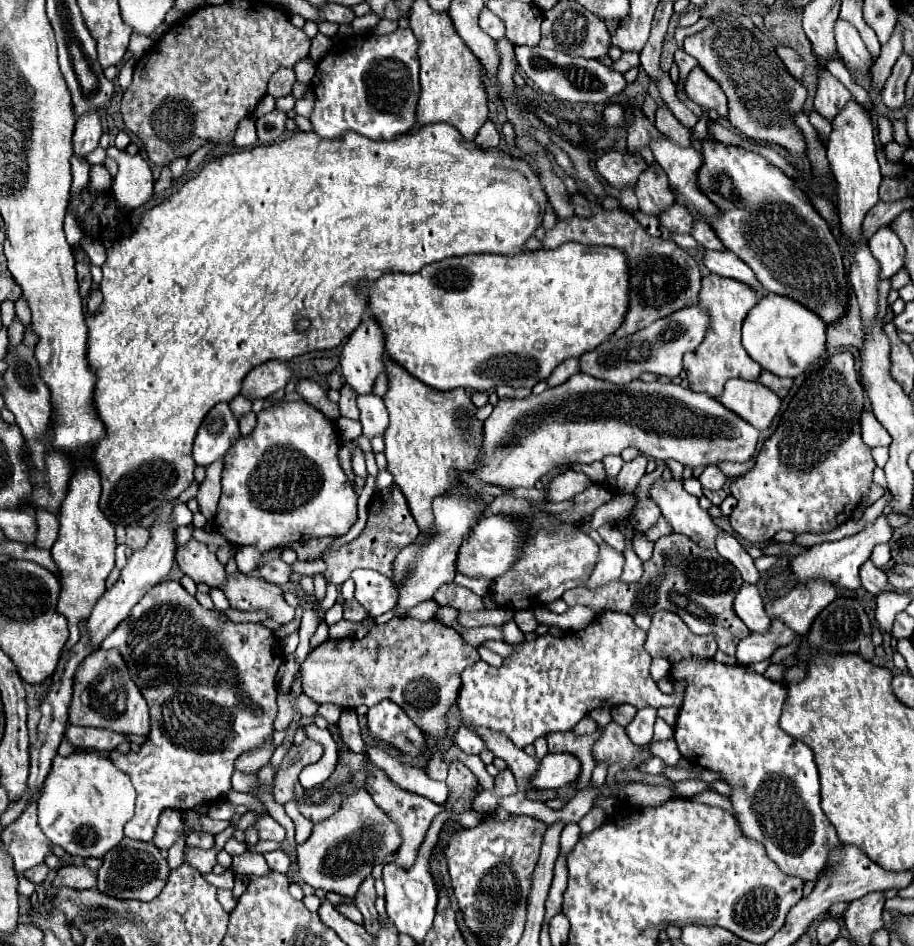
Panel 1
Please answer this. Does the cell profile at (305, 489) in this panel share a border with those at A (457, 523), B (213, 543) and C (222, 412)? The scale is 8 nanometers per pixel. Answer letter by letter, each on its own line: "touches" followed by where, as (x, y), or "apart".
A: apart
B: touches (222, 535)
C: touches (231, 447)

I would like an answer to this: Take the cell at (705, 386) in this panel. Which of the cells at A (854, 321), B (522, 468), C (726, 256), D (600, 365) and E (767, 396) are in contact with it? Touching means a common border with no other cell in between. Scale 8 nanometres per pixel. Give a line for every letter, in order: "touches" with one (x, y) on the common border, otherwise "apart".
A: apart
B: touches (703, 393)
C: touches (738, 281)
D: touches (704, 336)
E: touches (731, 379)

